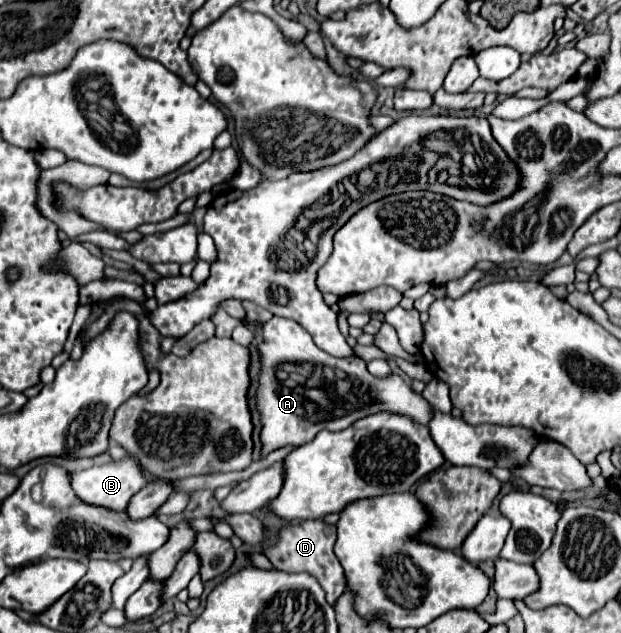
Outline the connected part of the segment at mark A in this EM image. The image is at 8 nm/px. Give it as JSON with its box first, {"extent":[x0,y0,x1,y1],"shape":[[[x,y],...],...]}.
{"extent":[257,316,433,454],"shape":[[[273,316],[263,326],[263,342],[259,344],[263,366],[257,404],[263,416],[263,454],[275,448],[311,442],[321,430],[343,430],[353,422],[377,414],[395,412],[411,416],[419,424],[429,424],[433,406],[397,374],[375,378],[367,372],[365,362],[357,356],[337,358],[317,348],[307,332],[295,320]]]}

